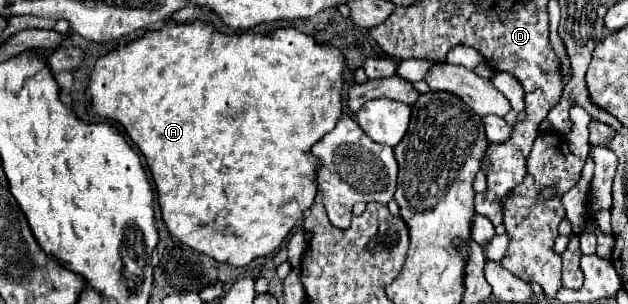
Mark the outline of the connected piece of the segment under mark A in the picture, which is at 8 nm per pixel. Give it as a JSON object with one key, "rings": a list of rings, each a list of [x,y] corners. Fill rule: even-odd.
{"rings":[[[193,21],[193,23],[179,23],[155,29],[141,39],[119,47],[95,63],[89,81],[89,95],[91,105],[101,117],[109,117],[119,121],[131,141],[141,149],[151,169],[153,181],[157,185],[159,205],[163,213],[163,221],[171,235],[175,235],[183,245],[201,251],[221,263],[229,263],[235,267],[245,267],[253,259],[273,253],[281,247],[287,239],[289,231],[303,219],[309,207],[315,203],[317,195],[317,171],[321,161],[311,155],[313,143],[321,139],[327,131],[331,131],[343,115],[343,71],[345,71],[345,55],[337,47],[321,45],[315,37],[305,35],[297,29],[277,29],[273,33],[221,33],[211,23]]]}

